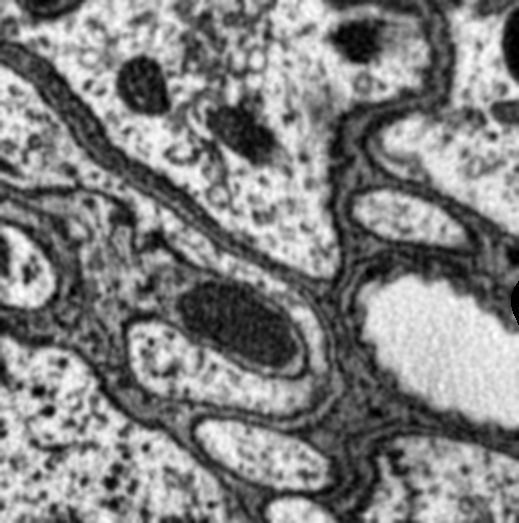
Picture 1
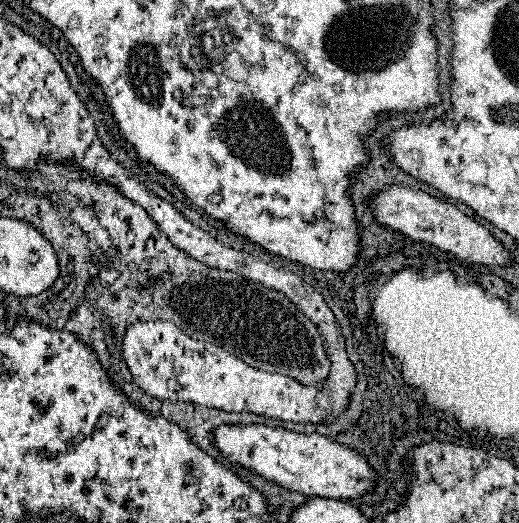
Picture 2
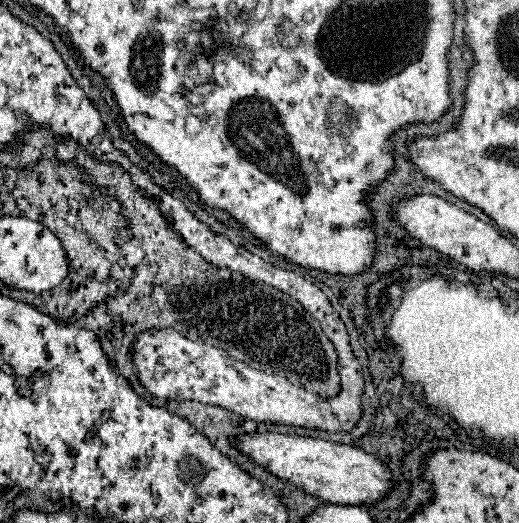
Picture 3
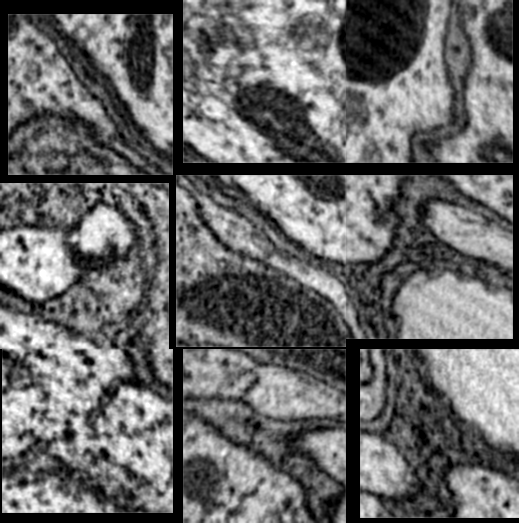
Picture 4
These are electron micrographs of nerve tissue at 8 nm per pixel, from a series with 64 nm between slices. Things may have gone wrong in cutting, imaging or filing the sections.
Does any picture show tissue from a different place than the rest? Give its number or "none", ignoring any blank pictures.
none

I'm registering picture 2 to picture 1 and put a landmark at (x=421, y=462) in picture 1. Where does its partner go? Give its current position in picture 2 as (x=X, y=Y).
(x=425, y=466)

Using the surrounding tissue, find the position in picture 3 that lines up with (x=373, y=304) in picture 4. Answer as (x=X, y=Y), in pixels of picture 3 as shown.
(x=371, y=321)

